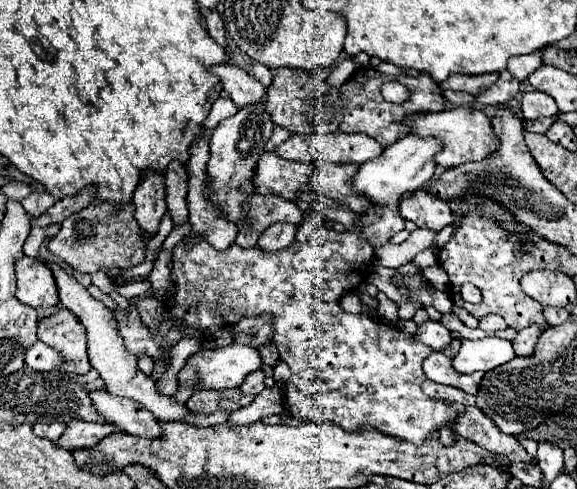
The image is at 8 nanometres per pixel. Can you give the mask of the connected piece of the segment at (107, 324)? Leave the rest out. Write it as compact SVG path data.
M49 264L53 268L55 280L57 280L57 288L59 288L59 300L61 304L85 326L87 332L87 352L89 352L89 362L95 370L99 370L101 380L105 382L103 390L113 394L113 396L123 396L123 398L131 398L137 400L139 404L143 404L149 412L153 412L159 420L163 422L173 422L173 420L181 420L183 416L189 414L185 404L177 404L171 400L171 396L161 396L155 388L155 380L151 380L149 376L145 376L139 366L135 356L125 348L123 336L117 330L117 320L113 318L113 312L109 312L109 308L93 298L85 286L81 286L77 280L73 280L59 264Z

